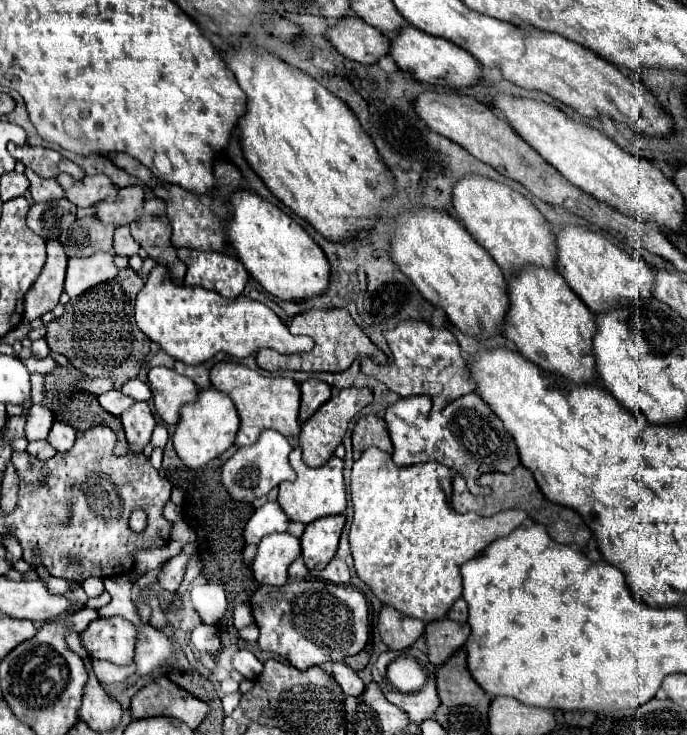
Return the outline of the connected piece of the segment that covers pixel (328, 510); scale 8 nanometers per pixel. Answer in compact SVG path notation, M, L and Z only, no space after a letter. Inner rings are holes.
M293 448L289 454L289 462L297 474L297 478L293 482L283 482L279 484L279 506L283 508L283 512L287 514L289 520L293 522L303 522L309 524L317 518L323 516L333 516L333 514L343 514L345 506L347 506L347 498L345 498L345 482L343 482L343 460L331 456L327 460L327 464L319 466L319 468L309 468L303 460L301 460L301 448Z

